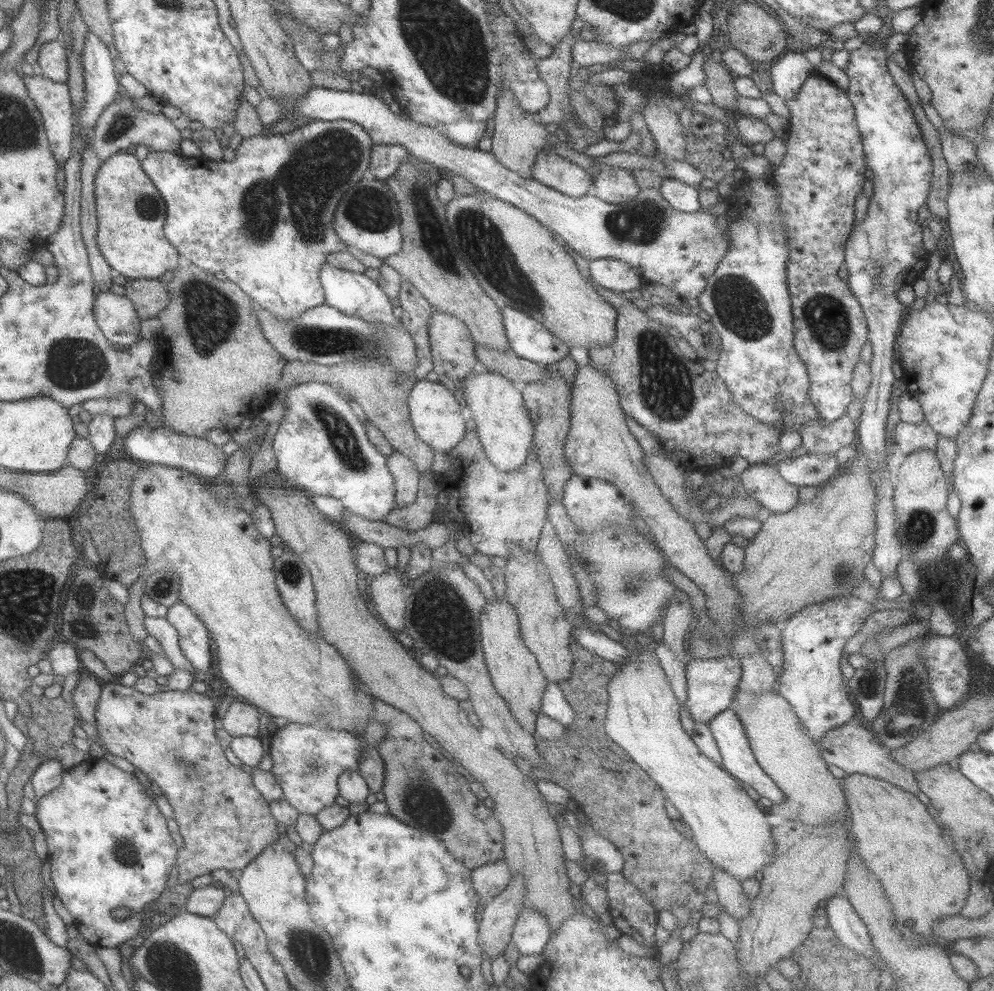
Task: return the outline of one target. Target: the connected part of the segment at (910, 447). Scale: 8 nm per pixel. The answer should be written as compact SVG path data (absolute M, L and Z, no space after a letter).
M924 420L920 424L900 422L895 429L895 442L906 455L918 449L936 450L937 432Z

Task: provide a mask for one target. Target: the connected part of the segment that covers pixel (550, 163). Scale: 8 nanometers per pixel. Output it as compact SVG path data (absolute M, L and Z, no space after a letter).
M548 147L538 154L532 179L572 198L590 194L594 185L587 170L558 154L552 154Z

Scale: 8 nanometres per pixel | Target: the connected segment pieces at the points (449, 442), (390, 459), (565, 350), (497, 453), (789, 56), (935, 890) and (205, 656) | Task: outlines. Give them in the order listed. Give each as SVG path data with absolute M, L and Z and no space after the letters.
M427 379L416 381L409 396L408 406L409 416L418 436L435 450L448 452L466 434L468 428L461 414L461 402L440 382Z
M396 450L387 457L387 465L395 480L396 506L412 504L419 491L420 472L417 466L405 454Z
M512 307L501 308L506 336L510 348L520 358L537 362L544 366L556 365L570 352L570 347L560 340L550 329L547 329L541 322L533 319L529 314Z
M482 369L461 380L463 402L470 409L488 460L501 471L518 470L533 450L532 420L528 417L522 393L505 376Z
M804 51L789 52L772 63L772 91L778 93L784 100L795 97L799 88L815 70L816 67L808 61Z
M852 773L846 774L840 783L849 807L852 824L850 829L856 838L856 850L861 854L866 866L872 868L870 872L874 872L881 882L882 890L892 905L900 932L908 939L938 941L945 945L945 941L933 936L933 924L944 917L958 915L966 898L970 896L969 872L965 869L962 857L953 851L949 835L935 822L935 818L928 813L927 806L915 794L894 786L890 781Z
M176 602L169 607L167 620L174 626L180 636L180 649L182 655L194 666L198 676L213 675L213 654L210 651L210 639L208 627L200 621L200 618L190 611L190 607L183 602Z

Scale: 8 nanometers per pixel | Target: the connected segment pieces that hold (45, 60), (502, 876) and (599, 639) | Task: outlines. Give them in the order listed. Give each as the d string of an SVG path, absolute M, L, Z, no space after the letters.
M57 39L41 46L36 70L54 82L67 82L68 55L62 41Z
M505 858L487 862L472 873L474 890L479 898L492 901L507 887L513 877Z
M574 628L572 636L578 641L580 647L584 647L590 653L605 660L619 665L626 664L630 660L631 650L624 648L621 642L608 638L603 632L596 632L596 630L590 630L590 628Z

